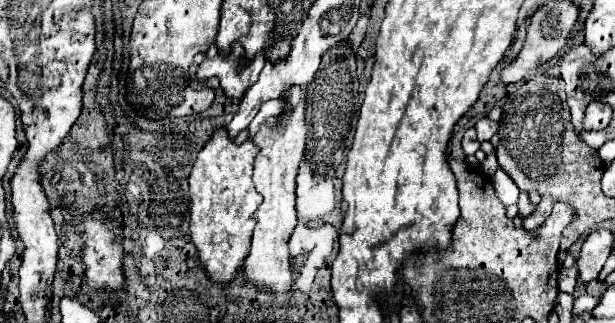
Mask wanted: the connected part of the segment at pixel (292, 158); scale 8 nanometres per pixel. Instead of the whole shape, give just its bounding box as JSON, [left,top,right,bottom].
[236,102,306,304]

